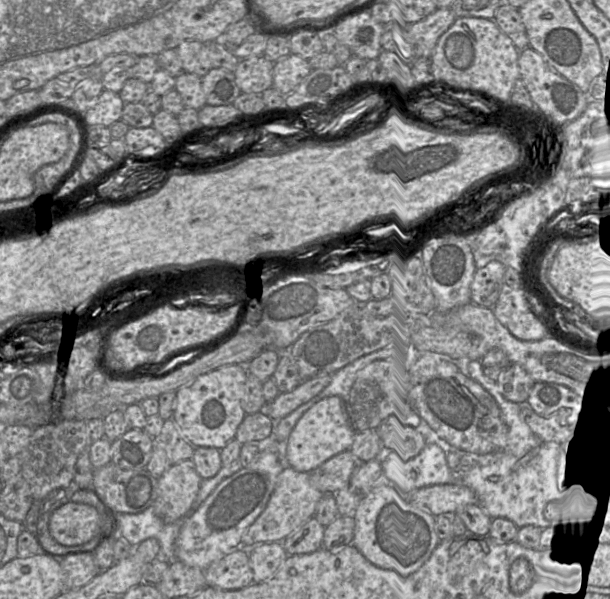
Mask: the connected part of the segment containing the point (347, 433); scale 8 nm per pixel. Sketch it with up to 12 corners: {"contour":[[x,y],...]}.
{"contour":[[321,399],[287,441],[292,468],[309,473],[351,448],[345,399]]}

